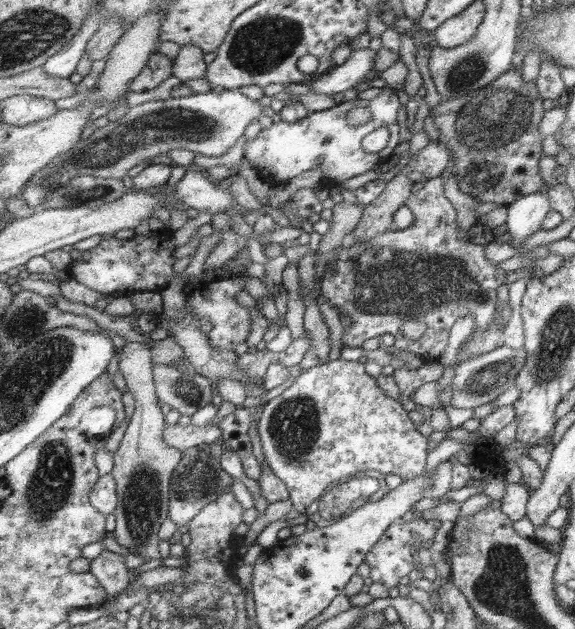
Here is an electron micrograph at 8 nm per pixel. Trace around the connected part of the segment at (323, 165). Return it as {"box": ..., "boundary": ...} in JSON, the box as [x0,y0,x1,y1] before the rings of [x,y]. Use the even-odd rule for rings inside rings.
{"box":[243,87,399,185],"boundary":[[[383,87],[381,93],[370,100],[353,99],[340,104],[335,104],[332,108],[311,112],[307,117],[300,119],[299,121],[288,122],[281,119],[279,122],[274,123],[267,129],[262,129],[258,135],[250,141],[247,141],[243,147],[243,159],[252,163],[253,167],[261,174],[261,177],[270,182],[272,185],[285,185],[293,177],[301,175],[303,171],[310,171],[320,167],[321,173],[323,173],[323,182],[335,181],[335,183],[342,183],[351,179],[351,177],[357,177],[365,171],[369,171],[372,167],[379,163],[381,159],[387,159],[391,155],[391,151],[399,145],[399,97],[397,92],[393,88]],[[354,107],[368,107],[370,111],[370,118],[361,125],[351,125],[348,122],[348,113],[350,109]],[[386,127],[389,130],[390,136],[387,145],[377,153],[367,153],[362,146],[362,139],[369,135],[376,129]]]}

